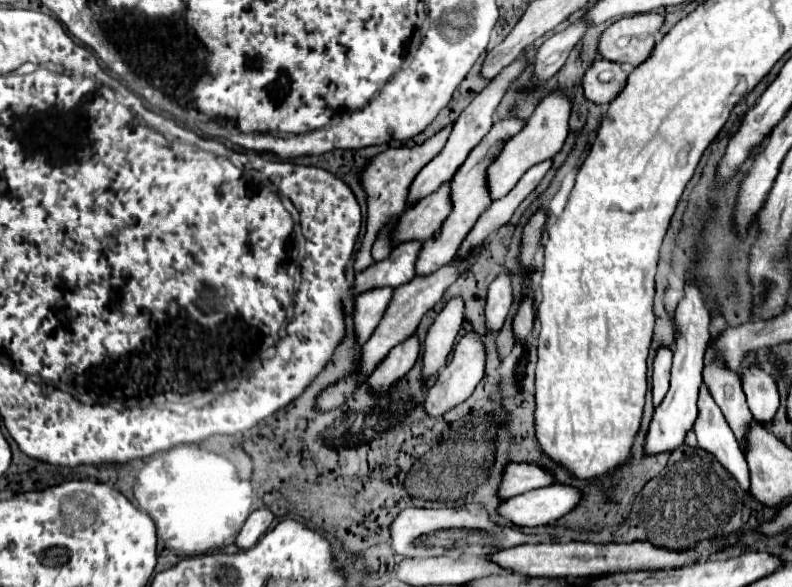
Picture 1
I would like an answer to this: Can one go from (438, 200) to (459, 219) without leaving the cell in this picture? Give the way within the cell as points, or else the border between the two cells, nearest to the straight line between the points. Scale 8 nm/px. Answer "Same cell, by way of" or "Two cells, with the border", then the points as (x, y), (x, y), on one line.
Two cells, with the border (423, 242), (434, 236), (436, 232), (439, 232), (444, 220), (447, 220), (447, 217), (452, 213), (452, 179)

